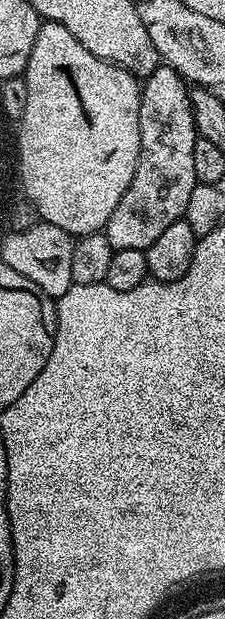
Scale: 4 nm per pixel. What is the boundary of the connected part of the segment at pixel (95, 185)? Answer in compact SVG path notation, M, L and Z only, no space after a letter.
M45 21L39 27L23 76L27 83L27 111L20 117L24 124L25 181L33 200L40 206L42 220L63 227L74 238L102 232L111 219L111 211L119 207L123 191L131 187L139 159L141 85L138 78L118 65L97 58L66 27L53 21Z

